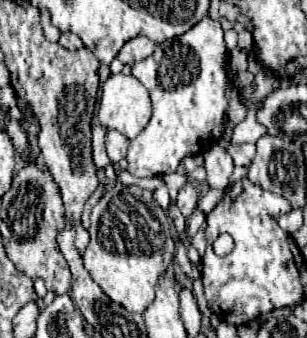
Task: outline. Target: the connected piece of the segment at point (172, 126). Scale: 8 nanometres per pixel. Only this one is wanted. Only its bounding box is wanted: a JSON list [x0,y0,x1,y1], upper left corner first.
[126,18,228,178]

